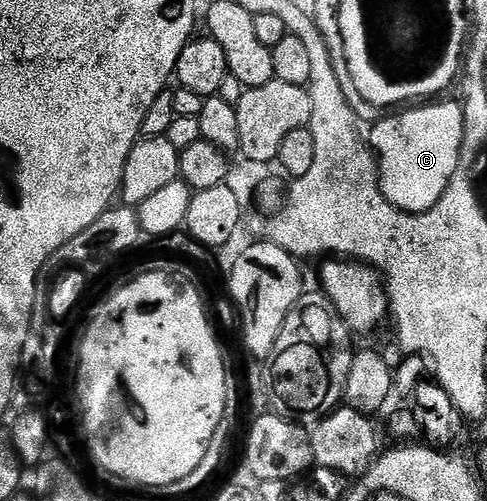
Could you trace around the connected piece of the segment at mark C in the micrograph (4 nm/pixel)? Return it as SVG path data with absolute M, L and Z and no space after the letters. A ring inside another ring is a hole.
M459 101L430 102L393 113L368 132L385 198L409 214L425 214L442 198L461 165L463 110Z

